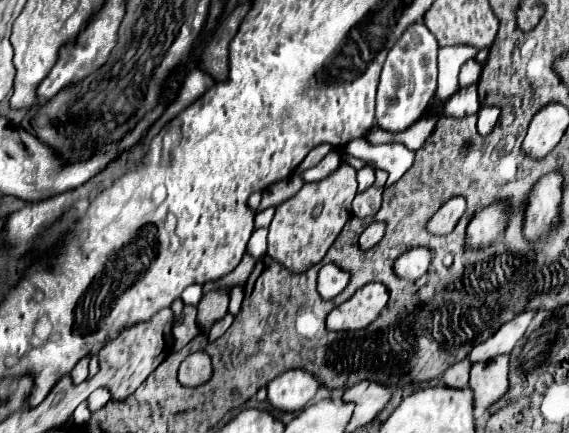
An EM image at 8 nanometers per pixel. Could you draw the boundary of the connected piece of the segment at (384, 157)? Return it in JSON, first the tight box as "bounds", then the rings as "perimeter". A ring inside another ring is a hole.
{"bounds":[345,138,415,186],"perimeter":[[[359,138],[351,144],[347,144],[345,152],[349,152],[355,158],[367,160],[377,168],[387,170],[389,178],[387,178],[385,186],[399,180],[399,176],[403,176],[411,168],[413,158],[415,158],[415,152],[409,150],[405,144],[379,144],[379,146],[373,146],[365,138]]]}

